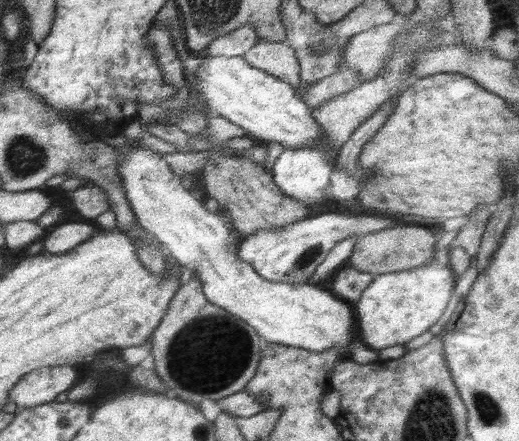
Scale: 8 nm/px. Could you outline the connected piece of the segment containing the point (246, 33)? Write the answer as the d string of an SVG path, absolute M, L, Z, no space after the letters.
M245 23L226 35L215 38L211 41L206 56L243 57L243 54L251 50L258 41L255 29L253 23Z

